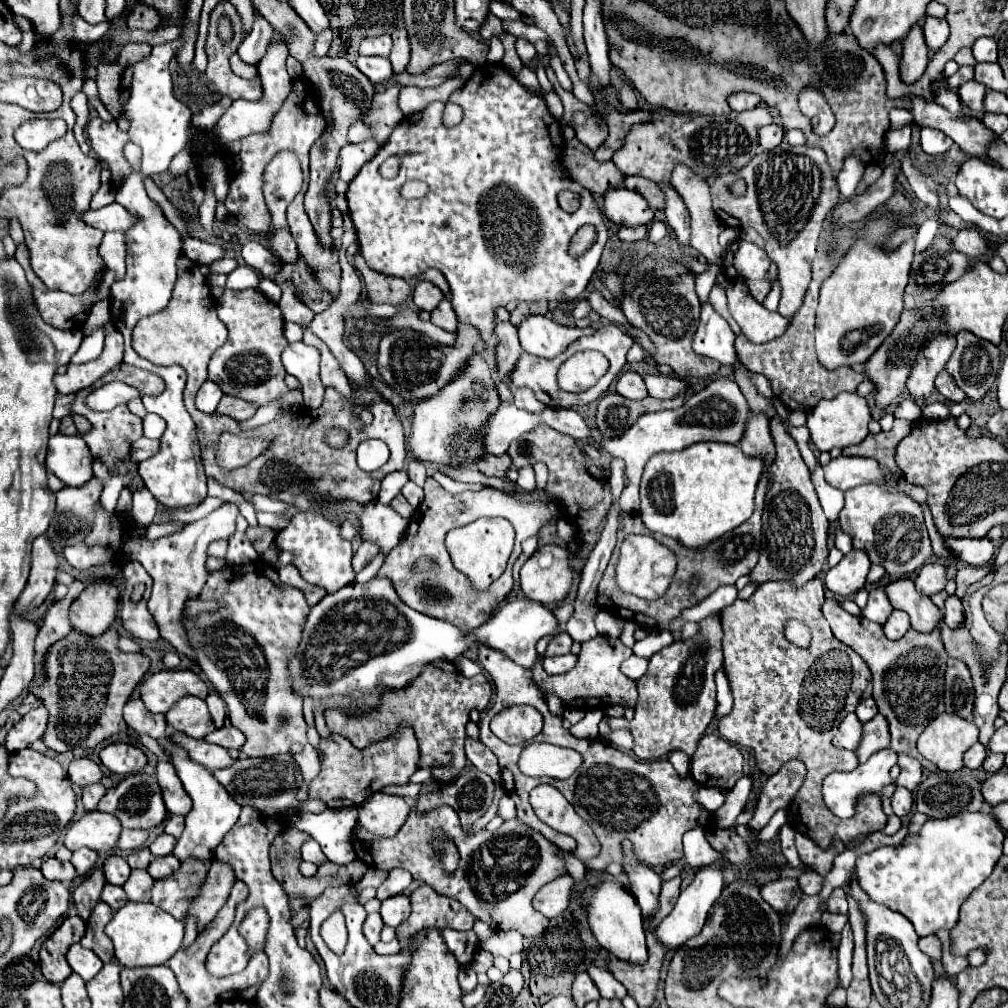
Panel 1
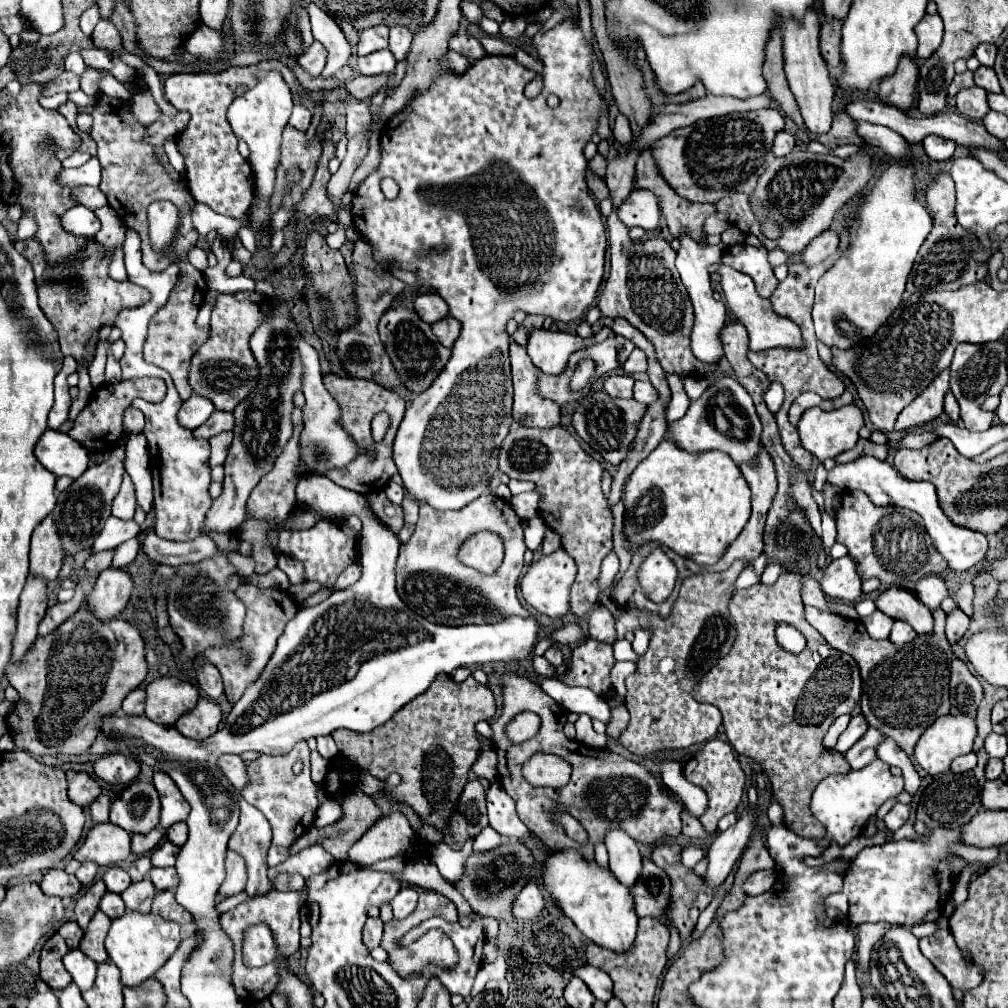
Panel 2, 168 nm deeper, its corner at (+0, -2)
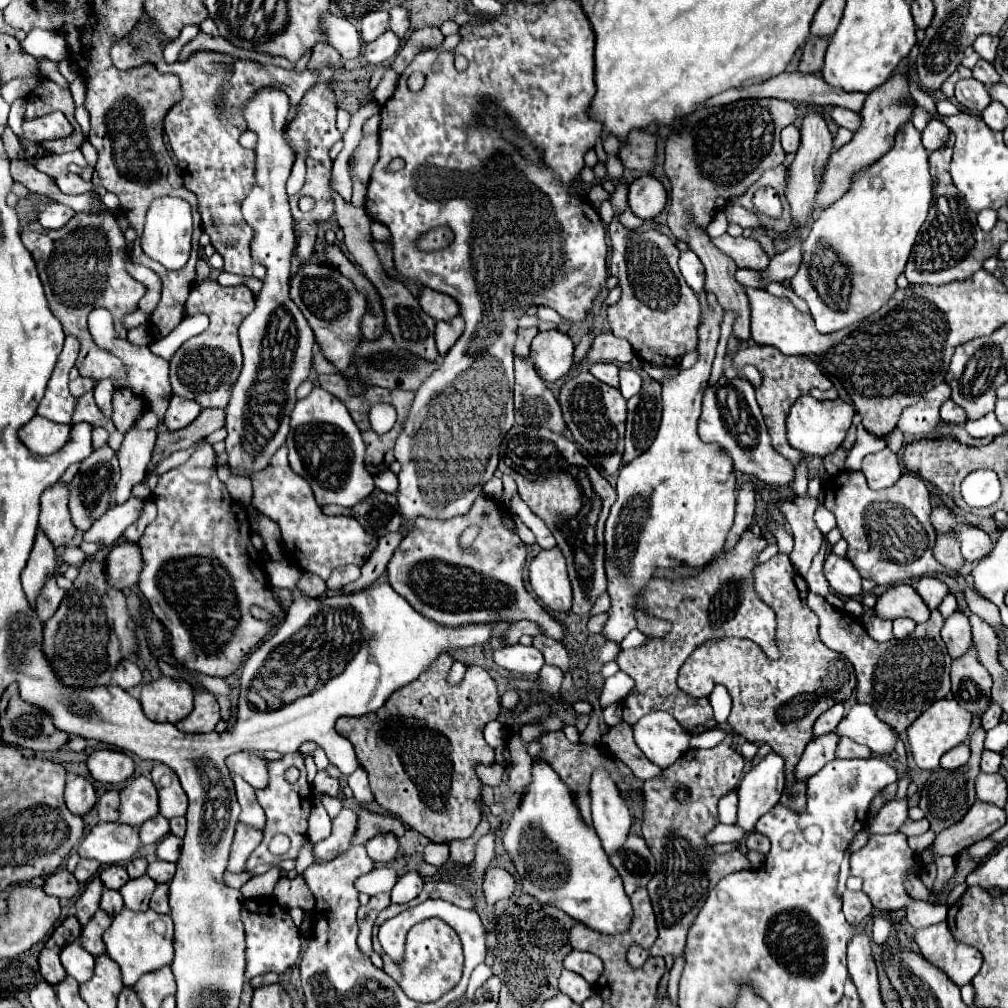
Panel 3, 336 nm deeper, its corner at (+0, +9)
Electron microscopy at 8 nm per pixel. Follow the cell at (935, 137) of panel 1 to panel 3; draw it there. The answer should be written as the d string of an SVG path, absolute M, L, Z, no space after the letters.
M932 119L926 125L926 129L922 131L922 143L928 151L936 151L936 149L944 147L948 137L950 137L950 129L942 121L936 121L936 119Z

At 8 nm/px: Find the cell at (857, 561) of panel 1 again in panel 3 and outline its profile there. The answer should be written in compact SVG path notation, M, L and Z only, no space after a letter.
M830 551L826 561L824 561L824 575L826 575L832 591L838 595L854 597L854 595L862 593L862 587L860 587L862 577L850 565L848 557L840 557L840 555Z

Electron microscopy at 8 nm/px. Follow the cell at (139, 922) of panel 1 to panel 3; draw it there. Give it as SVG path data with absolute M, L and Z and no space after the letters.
M124 907L118 915L112 917L112 925L104 931L102 939L106 943L108 957L120 965L122 981L128 987L134 985L140 975L170 965L174 957L174 921L170 915L162 915L152 909L132 911Z

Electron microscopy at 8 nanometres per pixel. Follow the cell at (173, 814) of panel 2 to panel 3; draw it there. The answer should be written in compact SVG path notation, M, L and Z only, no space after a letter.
M156 763L152 767L150 779L154 783L154 787L158 789L158 797L160 797L160 813L166 819L172 817L180 817L186 815L186 807L188 807L188 797L176 777L176 773L172 769L168 769L164 763Z

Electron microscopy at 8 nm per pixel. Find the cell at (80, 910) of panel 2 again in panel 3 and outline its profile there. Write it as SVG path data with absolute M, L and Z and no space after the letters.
M94 877L94 879L86 885L84 893L76 899L76 917L78 917L80 925L86 925L88 919L96 913L96 909L98 909L98 905L100 905L100 895L102 895L102 891L104 891L104 883L100 881L100 877Z

